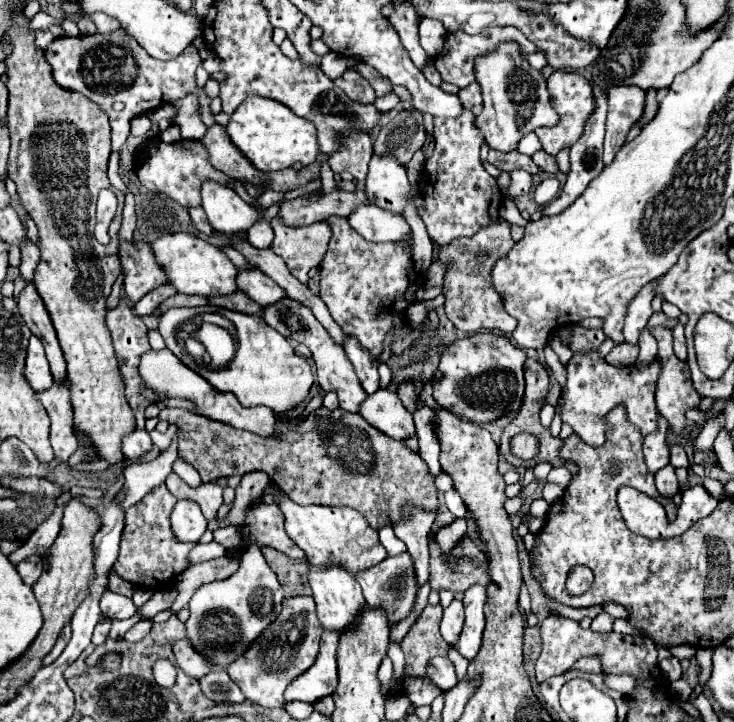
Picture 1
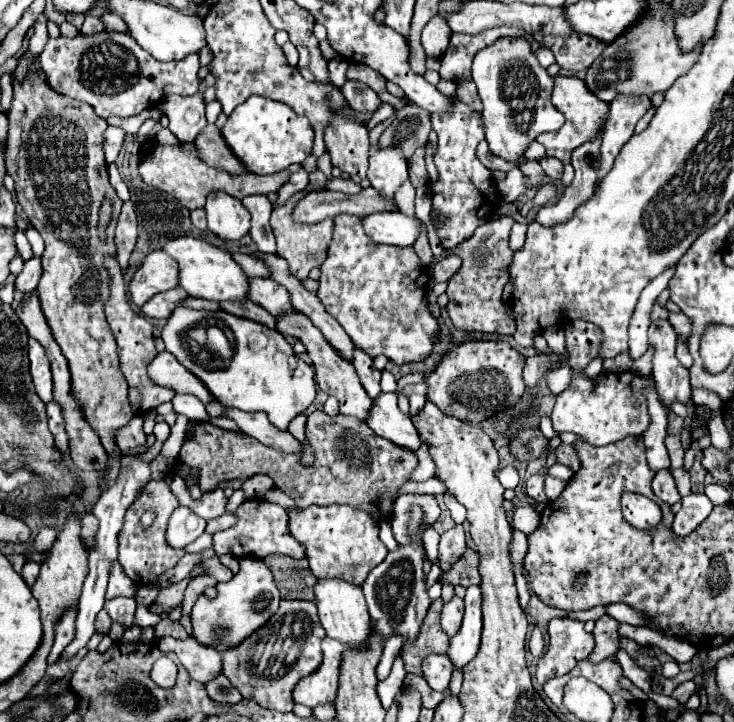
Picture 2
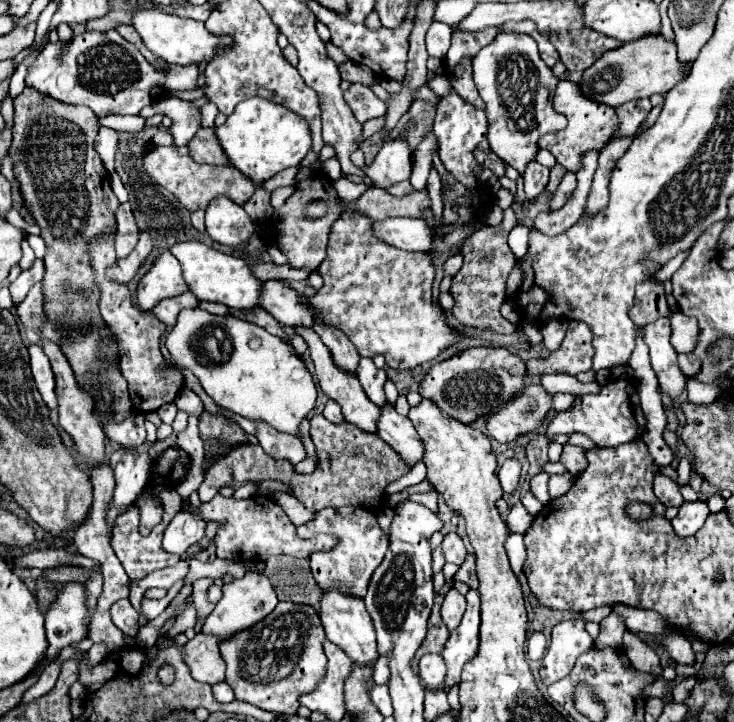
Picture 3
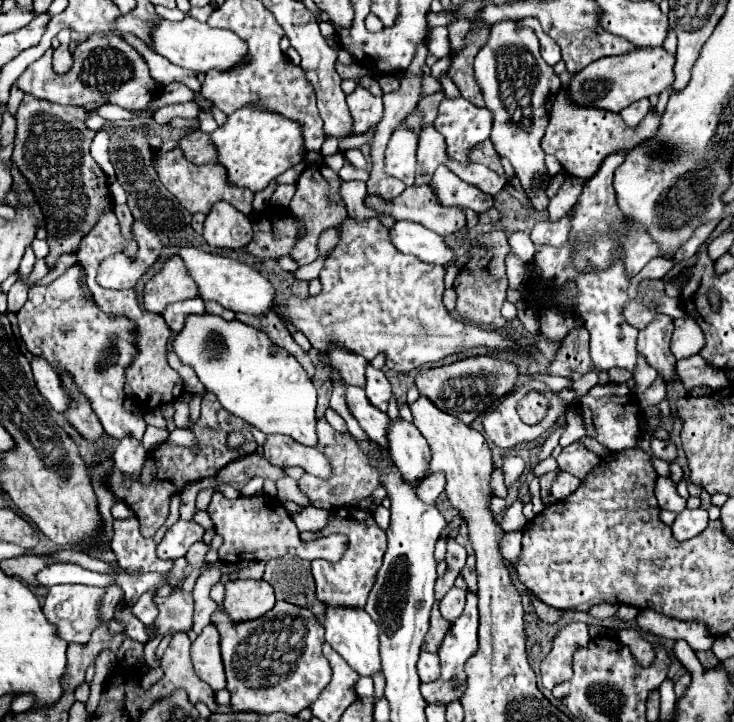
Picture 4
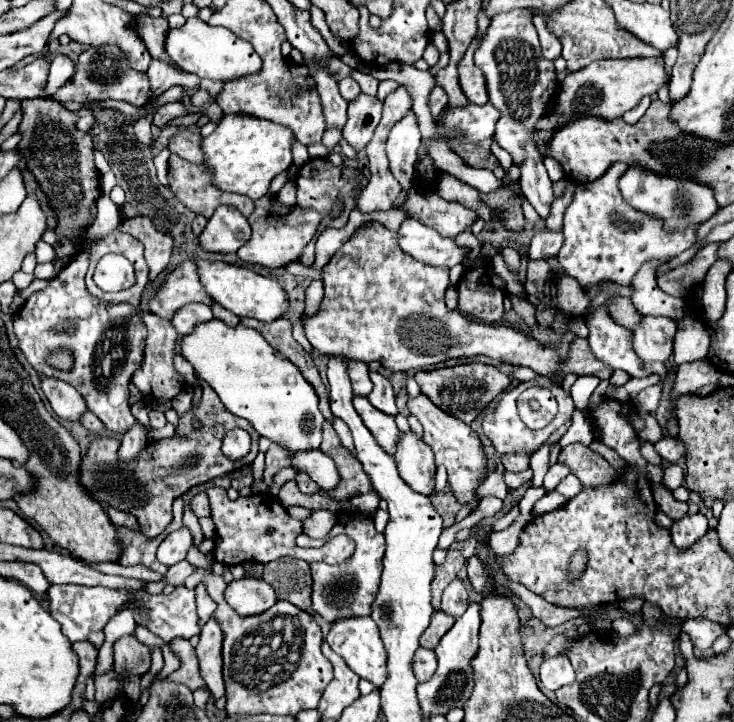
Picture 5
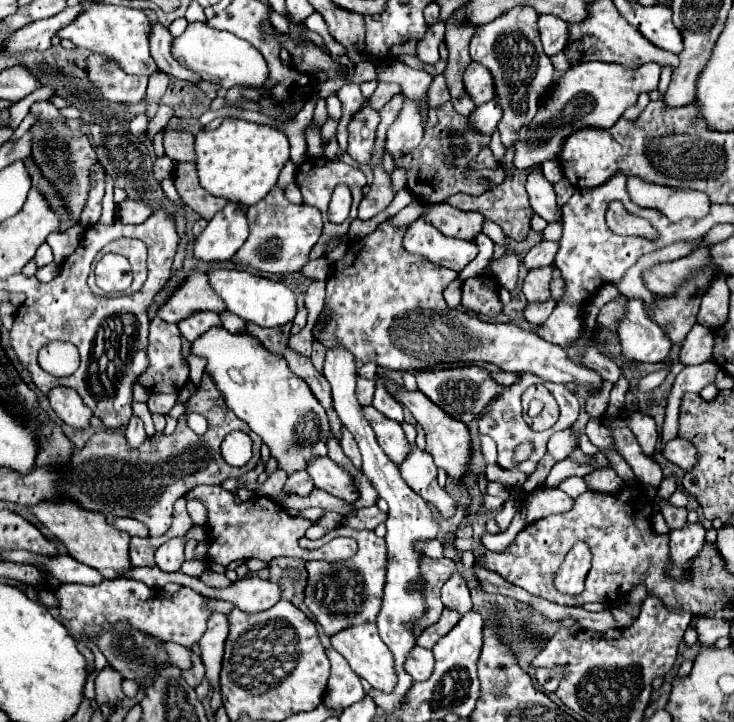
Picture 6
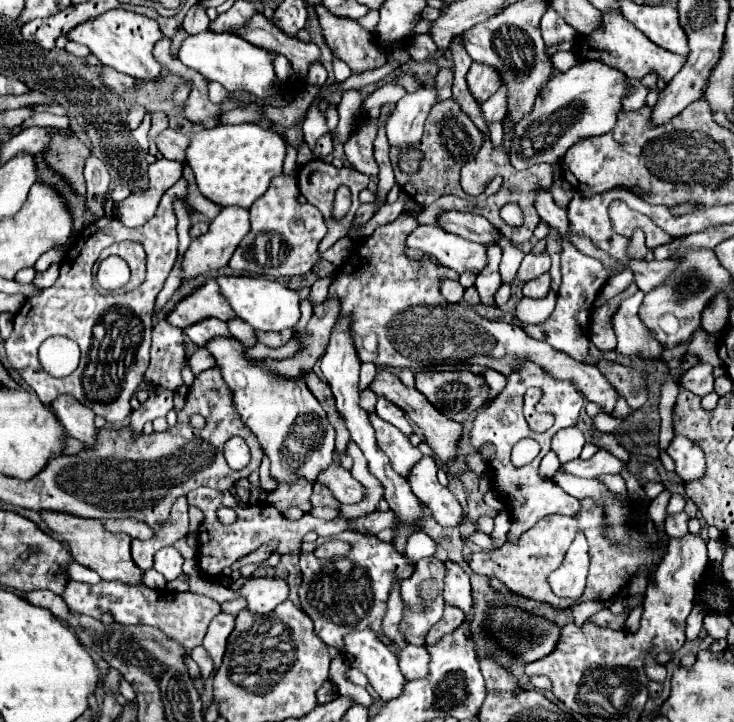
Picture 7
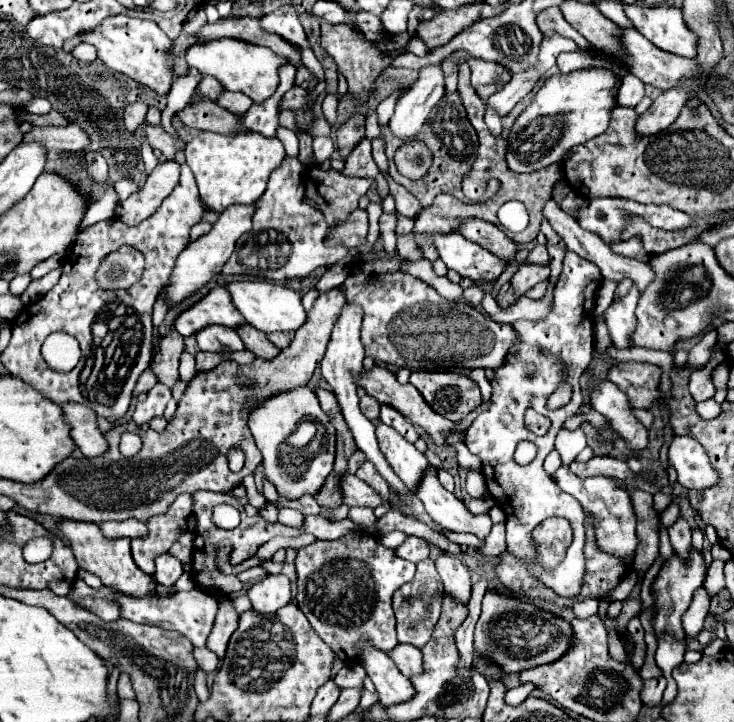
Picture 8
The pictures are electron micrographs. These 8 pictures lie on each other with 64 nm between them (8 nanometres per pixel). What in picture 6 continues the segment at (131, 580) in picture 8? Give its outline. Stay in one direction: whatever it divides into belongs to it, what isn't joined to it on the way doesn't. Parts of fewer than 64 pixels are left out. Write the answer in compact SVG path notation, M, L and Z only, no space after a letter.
M58 500L58 502L42 502L34 508L30 508L32 514L68 548L68 556L72 556L74 560L96 568L106 580L118 578L124 572L132 570L132 562L128 560L128 544L130 544L130 536L126 532L120 532L116 528L112 528L104 514L100 512L88 512L84 508L80 508L76 502L72 500Z

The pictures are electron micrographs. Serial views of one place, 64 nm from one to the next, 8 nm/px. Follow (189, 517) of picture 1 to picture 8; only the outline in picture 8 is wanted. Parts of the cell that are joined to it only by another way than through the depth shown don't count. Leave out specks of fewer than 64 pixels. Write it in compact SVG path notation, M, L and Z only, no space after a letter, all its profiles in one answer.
M162 554L156 558L156 572L154 578L162 586L174 586L176 580L182 576L182 562L170 554Z

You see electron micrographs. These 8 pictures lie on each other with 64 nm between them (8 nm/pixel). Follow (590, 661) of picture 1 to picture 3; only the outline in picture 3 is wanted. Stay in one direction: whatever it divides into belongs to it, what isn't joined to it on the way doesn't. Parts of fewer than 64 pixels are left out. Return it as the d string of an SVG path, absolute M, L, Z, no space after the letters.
M612 612L608 618L600 622L600 636L596 638L596 648L604 648L604 646L620 648L624 632L626 632L624 620Z

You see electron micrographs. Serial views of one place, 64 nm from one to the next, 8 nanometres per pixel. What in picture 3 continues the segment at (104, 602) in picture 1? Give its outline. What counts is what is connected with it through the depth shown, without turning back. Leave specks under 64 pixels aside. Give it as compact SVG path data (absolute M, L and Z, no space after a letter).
M118 600L112 610L112 622L126 634L126 636L138 636L138 630L140 630L140 624L138 624L138 618L136 618L136 610L132 608L132 604L128 600Z

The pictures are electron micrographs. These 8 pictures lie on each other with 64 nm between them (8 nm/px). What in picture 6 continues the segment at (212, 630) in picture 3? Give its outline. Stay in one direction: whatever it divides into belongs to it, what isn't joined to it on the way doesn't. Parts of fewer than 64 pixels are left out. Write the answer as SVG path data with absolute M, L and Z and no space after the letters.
M246 576L246 578L230 584L228 588L220 588L220 590L204 586L204 582L200 582L200 578L190 578L188 586L196 592L200 588L200 592L208 594L212 600L234 602L240 610L244 610L248 614L264 612L282 598L282 588L278 584L262 580L258 576Z

